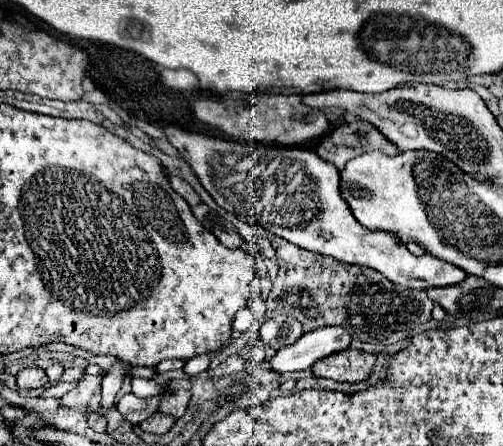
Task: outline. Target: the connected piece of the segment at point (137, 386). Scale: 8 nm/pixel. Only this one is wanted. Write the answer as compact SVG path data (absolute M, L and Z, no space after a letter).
M134 377L132 379L132 393L138 395L138 397L152 397L152 395L158 395L162 389L154 383L154 381L148 381L148 379L140 379L140 377Z

